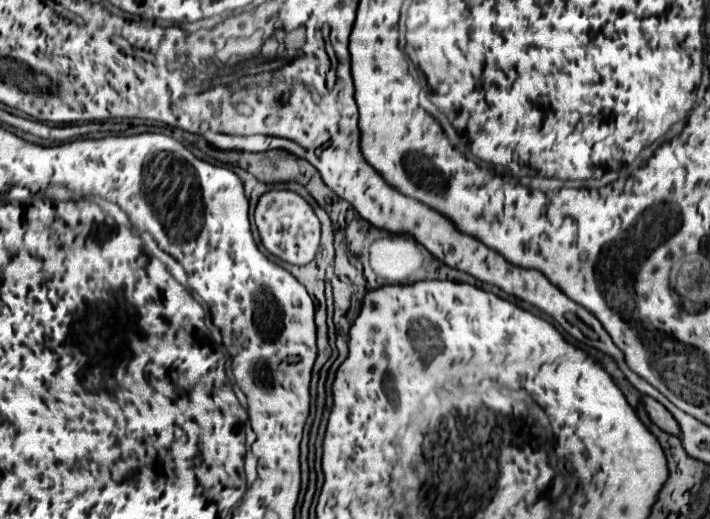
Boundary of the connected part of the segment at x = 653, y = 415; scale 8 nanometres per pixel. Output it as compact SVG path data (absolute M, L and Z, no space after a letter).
M644 396L644 406L646 406L646 412L648 412L650 420L652 420L658 428L662 428L662 430L668 432L668 434L680 436L680 426L678 426L678 422L672 418L672 414L670 414L660 402L656 402L656 400L650 398L650 396Z

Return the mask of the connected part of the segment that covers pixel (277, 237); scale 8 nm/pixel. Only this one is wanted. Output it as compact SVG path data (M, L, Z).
M292 190L266 192L258 200L254 222L258 226L264 248L270 254L274 254L276 258L280 258L288 264L304 266L304 264L312 262L312 258L316 256L318 246L320 246L320 220L314 214L312 206L300 194L296 194Z

